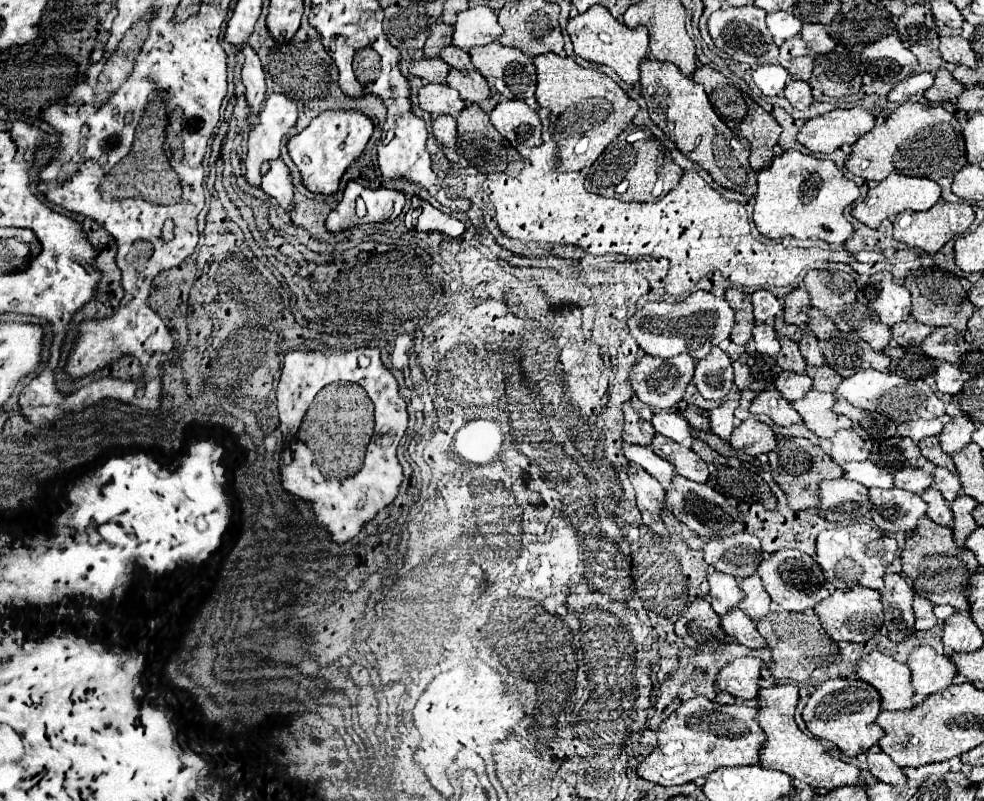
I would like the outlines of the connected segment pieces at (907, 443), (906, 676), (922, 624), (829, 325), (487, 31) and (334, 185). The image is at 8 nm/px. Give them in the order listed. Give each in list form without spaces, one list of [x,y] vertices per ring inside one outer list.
[[[904,438],[900,448],[904,450],[904,456],[910,462],[910,466],[914,466],[914,468],[928,468],[928,460],[922,456],[920,448],[910,438]]]
[[[882,652],[868,654],[860,660],[856,678],[878,688],[882,696],[882,710],[912,710],[916,706],[912,672],[906,664],[896,662],[892,656]]]
[[[914,596],[914,614],[916,614],[916,630],[932,630],[938,624],[934,606],[924,596]]]
[[[810,308],[810,320],[808,320],[808,328],[814,332],[814,336],[818,340],[830,340],[834,338],[840,330],[834,324],[834,320],[830,320],[826,314],[822,314],[818,308]]]
[[[470,6],[458,14],[454,24],[452,44],[470,50],[474,46],[486,46],[502,36],[502,26],[496,20],[496,12],[488,6]]]
[[[324,110],[302,132],[288,140],[288,154],[302,172],[302,182],[312,192],[332,194],[338,190],[340,178],[346,168],[362,154],[374,124],[372,118],[358,110]]]

